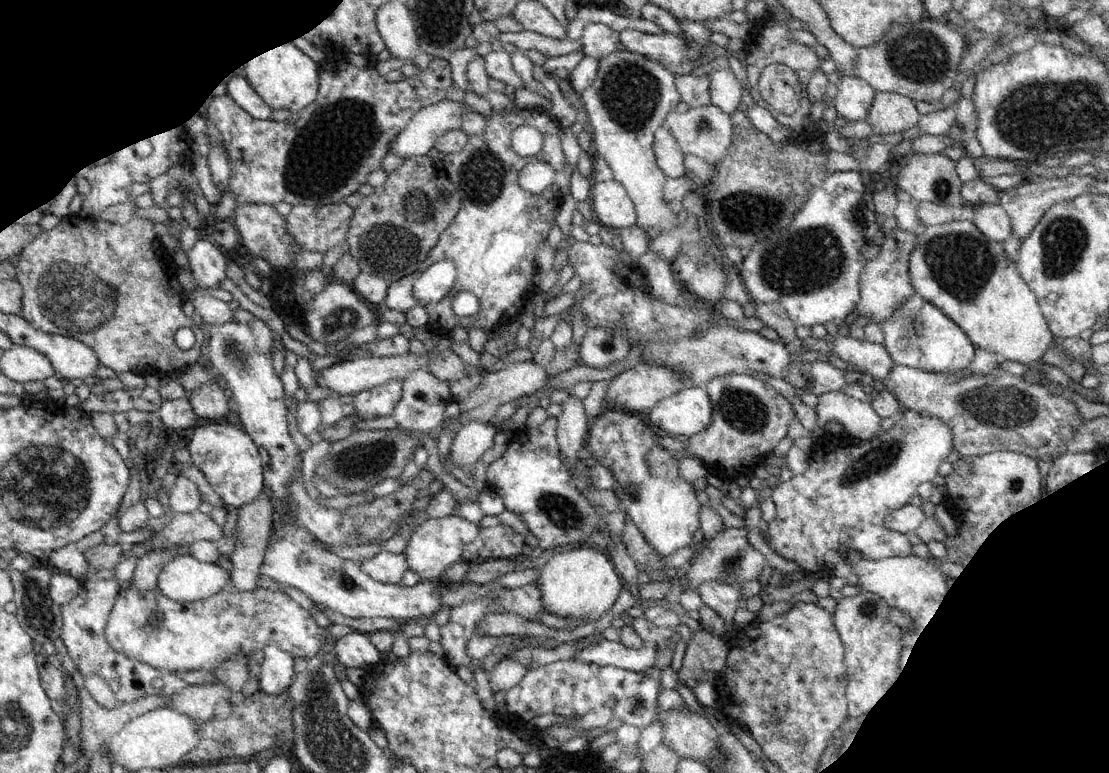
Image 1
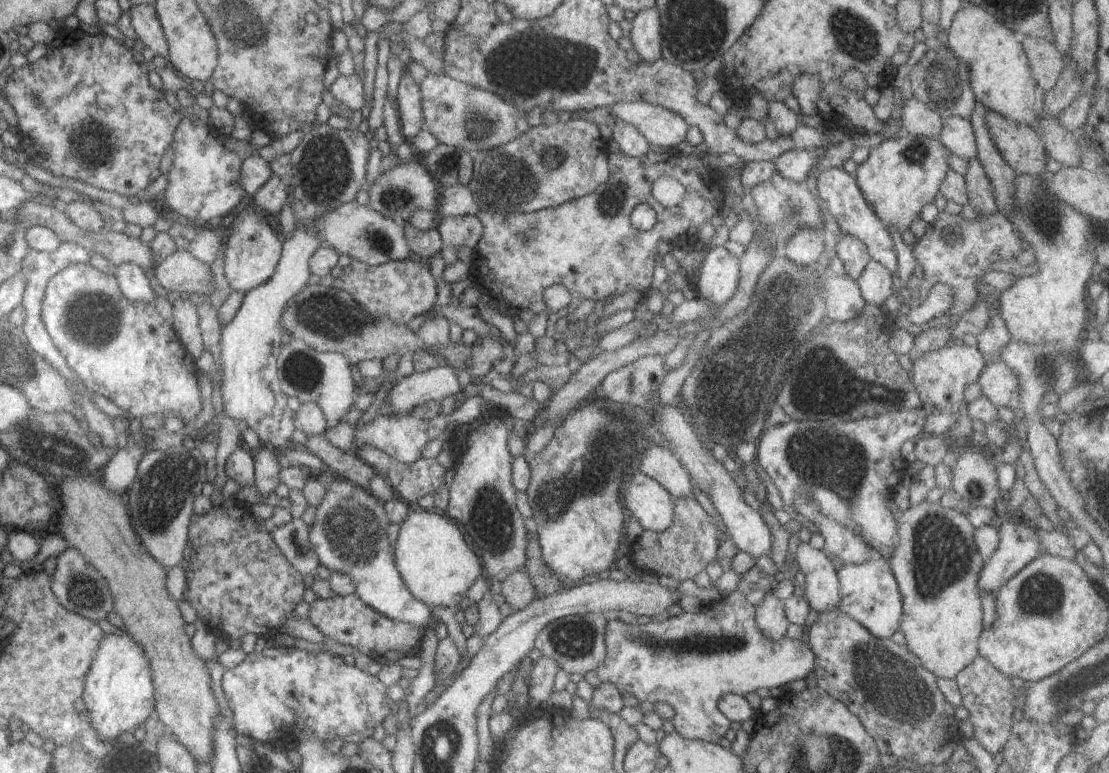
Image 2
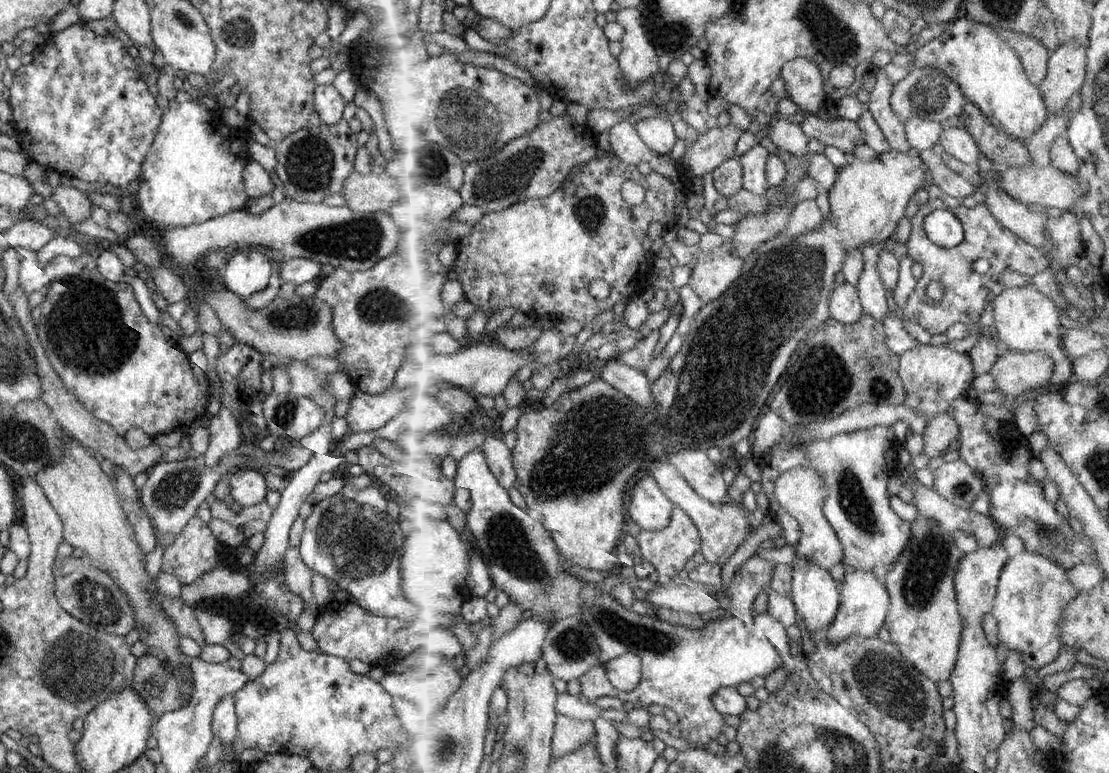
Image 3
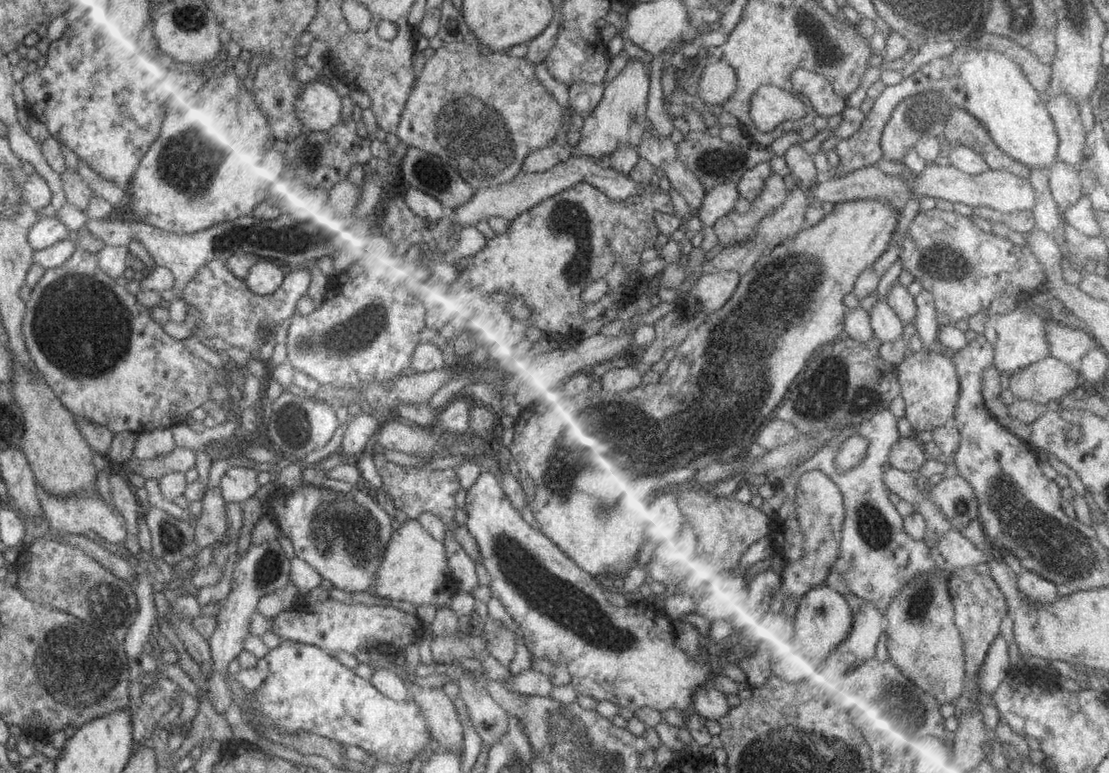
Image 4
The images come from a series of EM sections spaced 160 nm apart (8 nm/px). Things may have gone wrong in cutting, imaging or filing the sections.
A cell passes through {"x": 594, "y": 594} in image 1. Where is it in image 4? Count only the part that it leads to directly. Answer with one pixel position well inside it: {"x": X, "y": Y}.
{"x": 416, "y": 569}

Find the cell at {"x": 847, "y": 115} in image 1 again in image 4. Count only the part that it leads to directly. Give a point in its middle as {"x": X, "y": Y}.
{"x": 929, "y": 383}

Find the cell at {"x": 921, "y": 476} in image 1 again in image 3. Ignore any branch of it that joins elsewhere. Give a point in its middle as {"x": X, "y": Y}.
{"x": 683, "y": 669}

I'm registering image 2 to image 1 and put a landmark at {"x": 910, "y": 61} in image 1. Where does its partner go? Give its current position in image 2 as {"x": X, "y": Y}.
{"x": 1036, "y": 358}

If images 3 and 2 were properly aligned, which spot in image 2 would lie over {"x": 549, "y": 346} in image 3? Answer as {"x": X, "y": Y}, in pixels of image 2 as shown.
{"x": 557, "y": 355}

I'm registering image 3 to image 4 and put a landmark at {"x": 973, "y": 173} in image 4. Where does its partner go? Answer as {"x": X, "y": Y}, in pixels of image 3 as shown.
{"x": 969, "y": 167}

